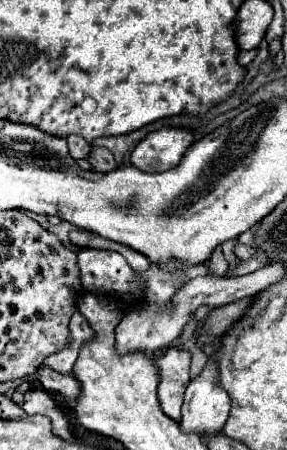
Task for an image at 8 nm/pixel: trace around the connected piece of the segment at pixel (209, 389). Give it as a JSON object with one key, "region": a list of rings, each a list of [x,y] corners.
{"region":[[[208,361],[198,377],[194,377],[186,389],[182,405],[182,431],[214,433],[220,431],[228,419],[230,397],[218,385],[218,363]]]}

